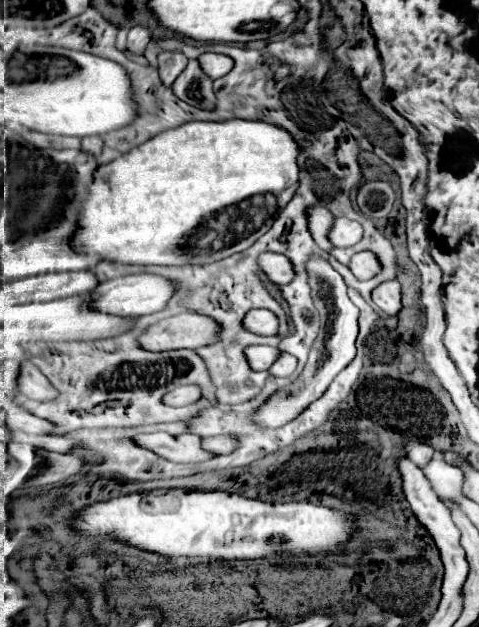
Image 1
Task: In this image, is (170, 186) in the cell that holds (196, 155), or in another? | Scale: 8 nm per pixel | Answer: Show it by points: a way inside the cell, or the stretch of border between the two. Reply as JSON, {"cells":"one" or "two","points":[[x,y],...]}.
{"cells":"one","points":[[181,168]]}

